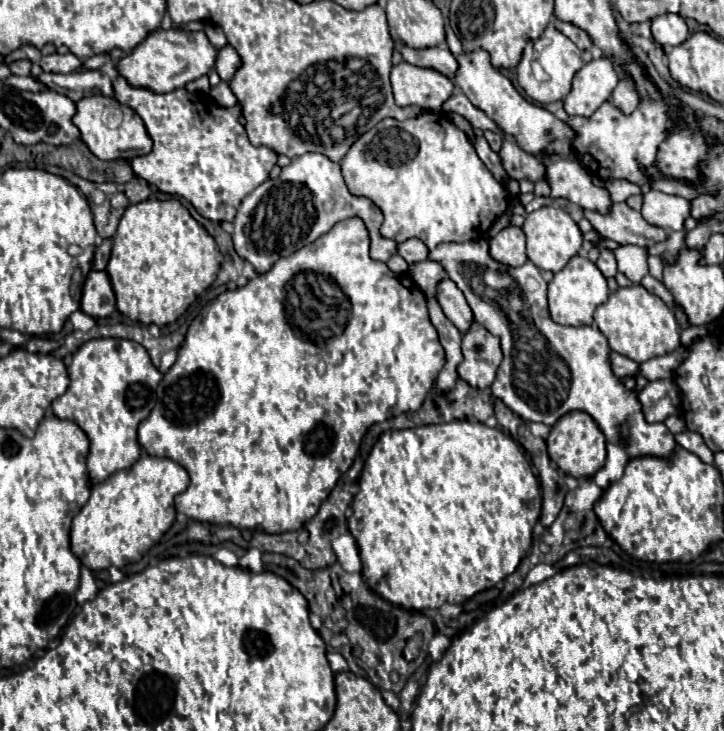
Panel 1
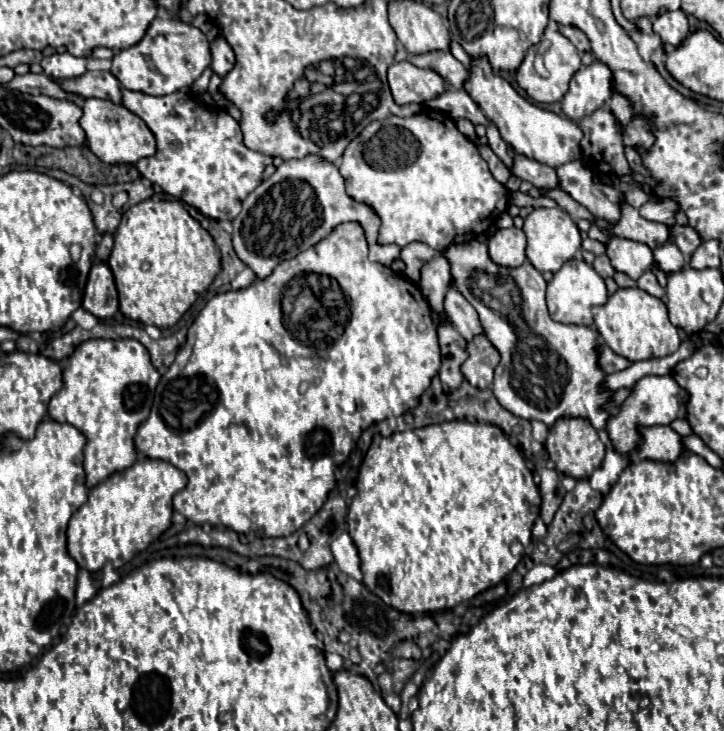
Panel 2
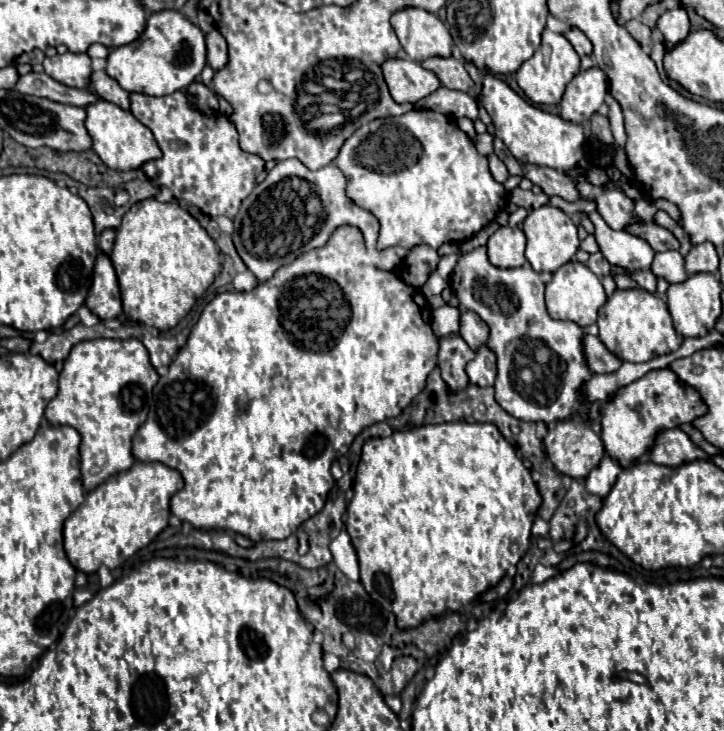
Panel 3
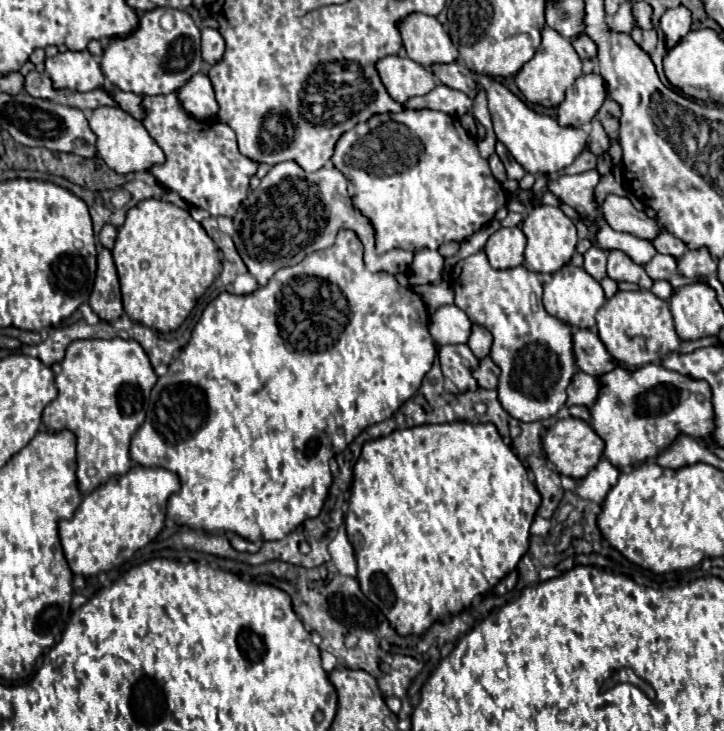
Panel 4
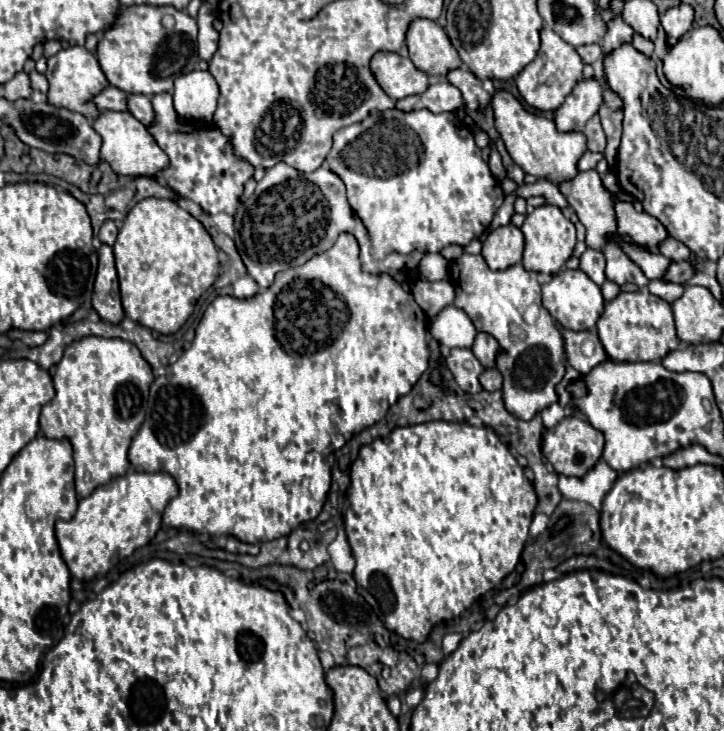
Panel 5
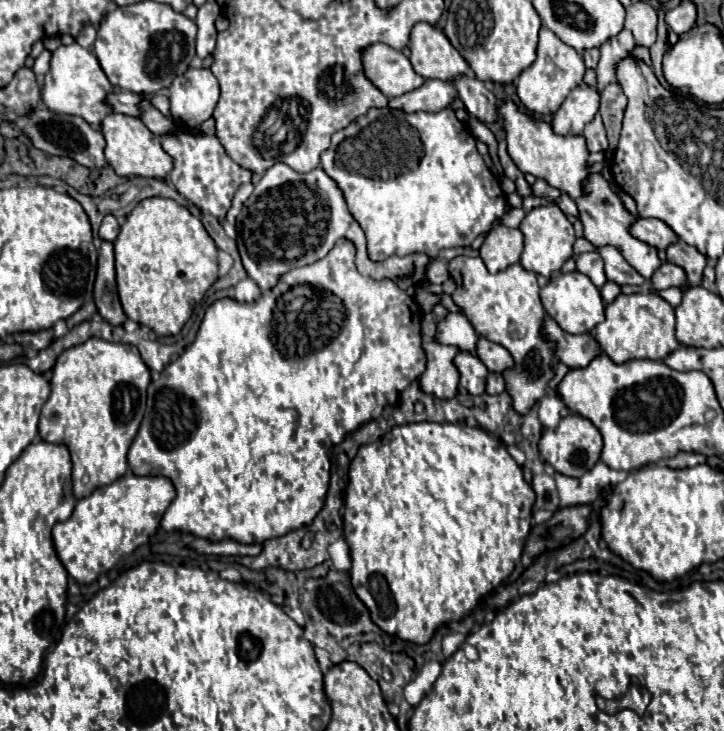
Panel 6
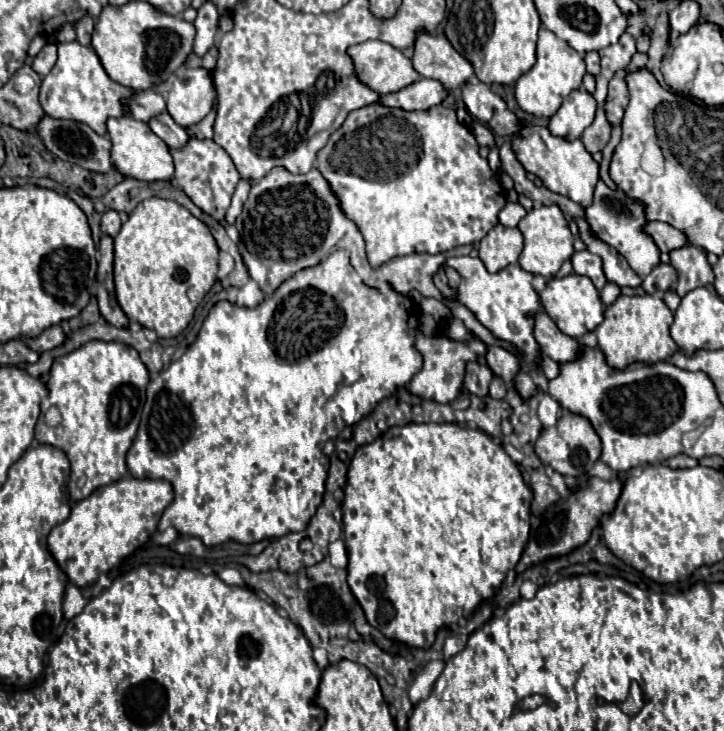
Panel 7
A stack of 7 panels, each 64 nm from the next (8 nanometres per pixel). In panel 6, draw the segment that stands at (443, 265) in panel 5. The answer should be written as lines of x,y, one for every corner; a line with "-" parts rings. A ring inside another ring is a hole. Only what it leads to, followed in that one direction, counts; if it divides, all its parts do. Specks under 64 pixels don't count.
436,258
436,260
428,266
428,280
430,280
432,284
444,284
448,278
450,278
450,274
448,274
446,264
444,264
440,258

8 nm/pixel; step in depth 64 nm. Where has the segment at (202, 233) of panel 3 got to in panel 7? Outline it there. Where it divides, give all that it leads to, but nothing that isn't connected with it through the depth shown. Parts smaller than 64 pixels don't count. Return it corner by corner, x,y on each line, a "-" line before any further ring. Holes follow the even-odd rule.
148,198
140,202
122,230
114,238
114,286
116,300
128,320
142,324
158,334
158,338
178,336
192,320
198,304
216,282
218,270
218,246
206,224
194,218
184,206
174,200

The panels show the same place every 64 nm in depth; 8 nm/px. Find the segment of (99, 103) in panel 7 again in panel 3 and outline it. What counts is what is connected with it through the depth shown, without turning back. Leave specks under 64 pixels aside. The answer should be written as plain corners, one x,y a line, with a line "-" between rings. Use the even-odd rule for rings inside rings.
64,52
44,60
44,72
56,82
72,88
88,88
92,76
92,60
88,54

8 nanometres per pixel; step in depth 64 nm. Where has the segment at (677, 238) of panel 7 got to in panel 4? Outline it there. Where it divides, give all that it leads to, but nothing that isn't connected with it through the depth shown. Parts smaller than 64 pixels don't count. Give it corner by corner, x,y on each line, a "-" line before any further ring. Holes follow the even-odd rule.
606,196
602,212
606,222
618,232
628,232
642,240
654,240
660,234
658,222
650,218
646,212
636,210
628,198

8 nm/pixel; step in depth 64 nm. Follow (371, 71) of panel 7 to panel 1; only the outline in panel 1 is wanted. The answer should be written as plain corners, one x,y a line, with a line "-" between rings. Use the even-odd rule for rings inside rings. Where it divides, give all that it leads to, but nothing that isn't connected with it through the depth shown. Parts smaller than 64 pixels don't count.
408,62
392,66
390,82
398,106
420,106
440,112
444,100
454,92
454,82
432,68
418,68

